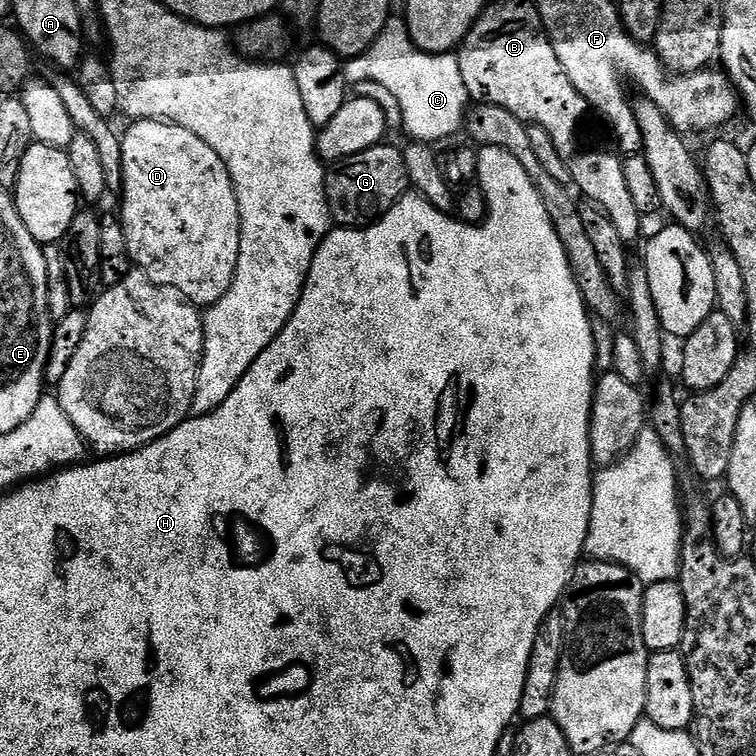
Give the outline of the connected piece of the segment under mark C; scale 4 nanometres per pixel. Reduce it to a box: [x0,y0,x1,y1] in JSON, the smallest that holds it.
[344,19,470,145]

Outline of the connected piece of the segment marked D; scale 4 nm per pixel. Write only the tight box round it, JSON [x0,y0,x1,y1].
[118,120,240,305]

